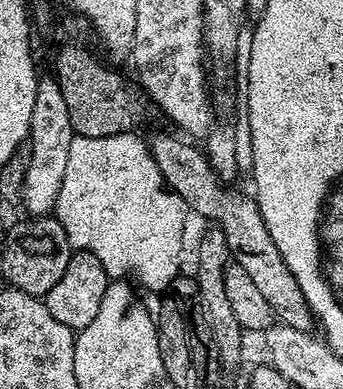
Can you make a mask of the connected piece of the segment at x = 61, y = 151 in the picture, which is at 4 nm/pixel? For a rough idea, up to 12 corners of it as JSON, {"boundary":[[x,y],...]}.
{"boundary":[[55,78],[30,113],[22,204],[52,215],[74,136]]}

